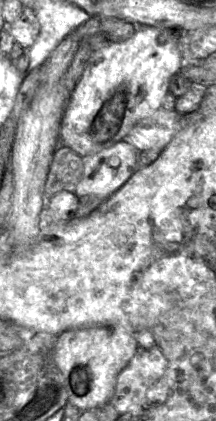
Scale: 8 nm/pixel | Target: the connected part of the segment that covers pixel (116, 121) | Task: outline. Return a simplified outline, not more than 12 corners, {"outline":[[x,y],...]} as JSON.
{"outline":[[177,29],[94,51],[60,144],[85,157],[162,108]]}

